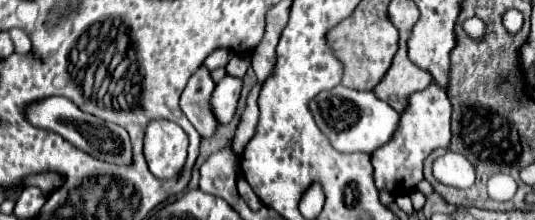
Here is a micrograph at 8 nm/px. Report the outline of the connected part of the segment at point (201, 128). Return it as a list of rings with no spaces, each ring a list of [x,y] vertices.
[[[203,65],[201,71],[197,71],[189,79],[185,91],[181,93],[181,111],[187,115],[191,125],[205,139],[211,139],[213,131],[219,127],[213,113],[211,113],[211,105],[209,105],[209,97],[213,93],[213,87],[215,87],[215,83],[209,75],[209,69]]]

